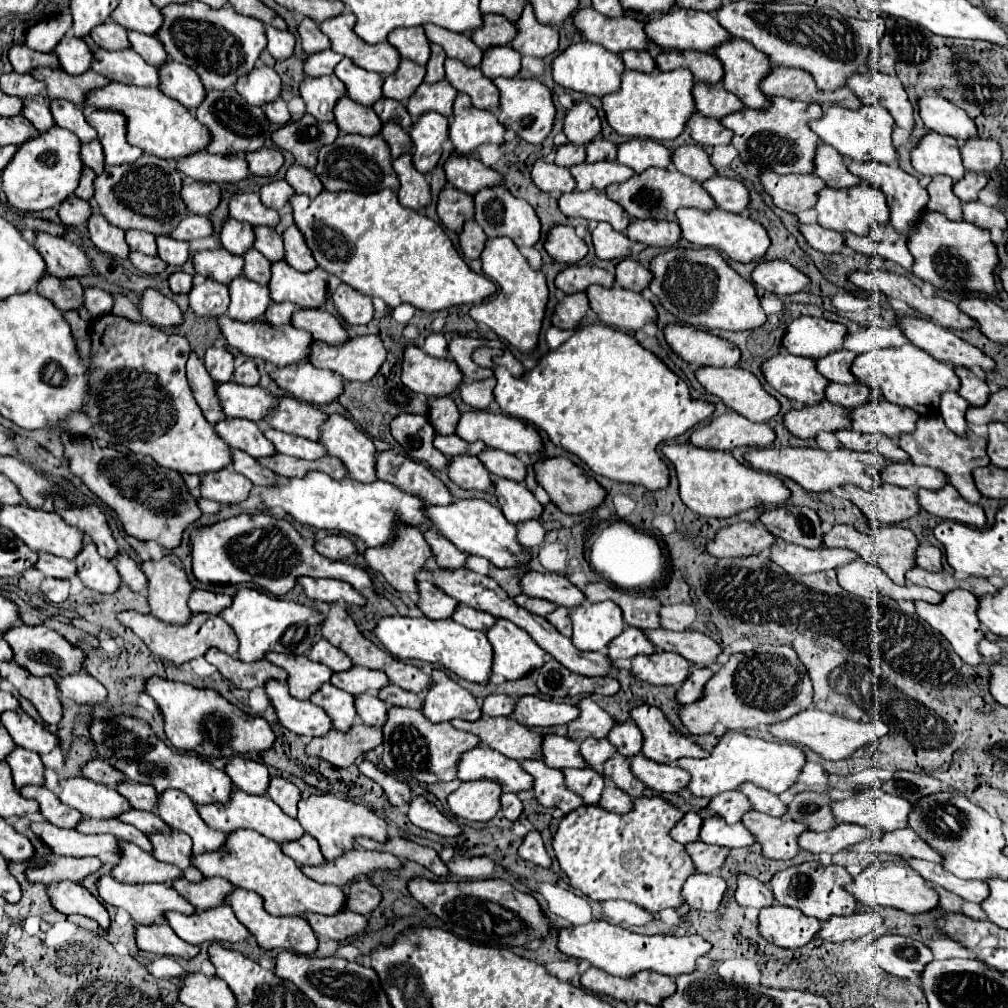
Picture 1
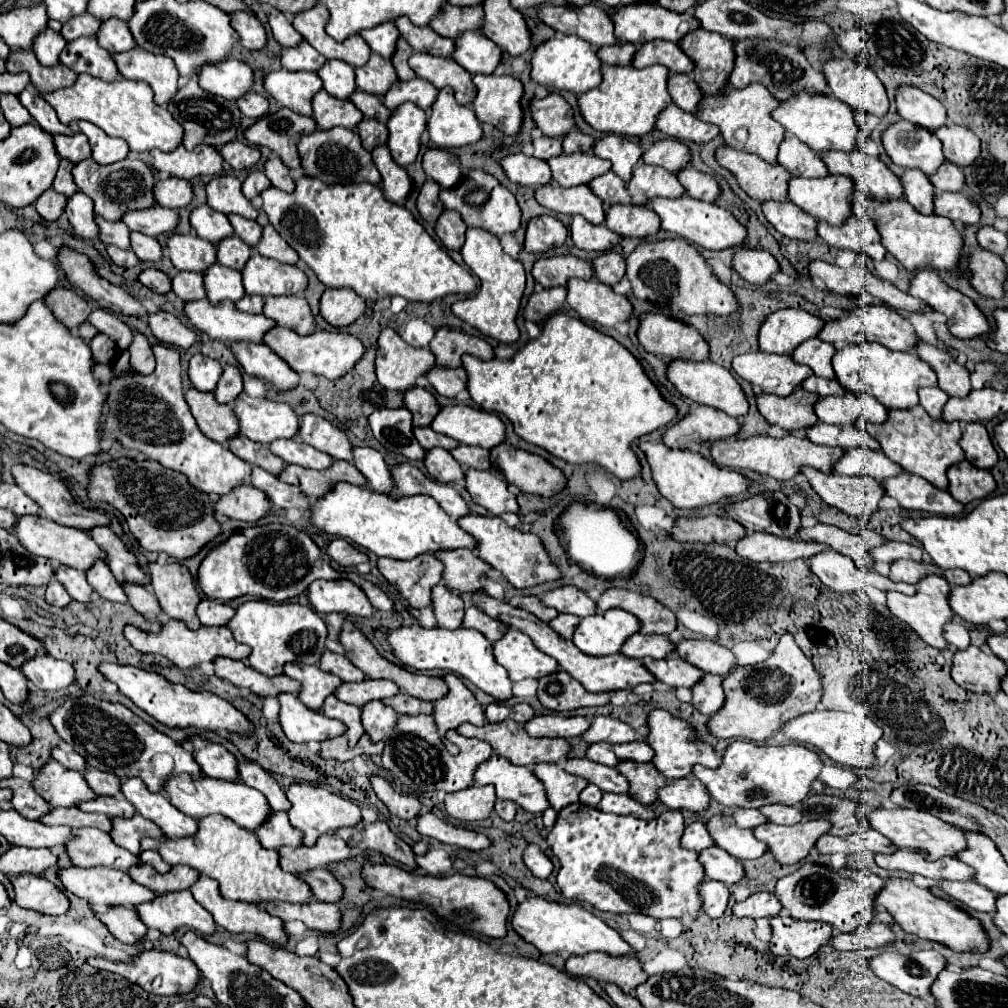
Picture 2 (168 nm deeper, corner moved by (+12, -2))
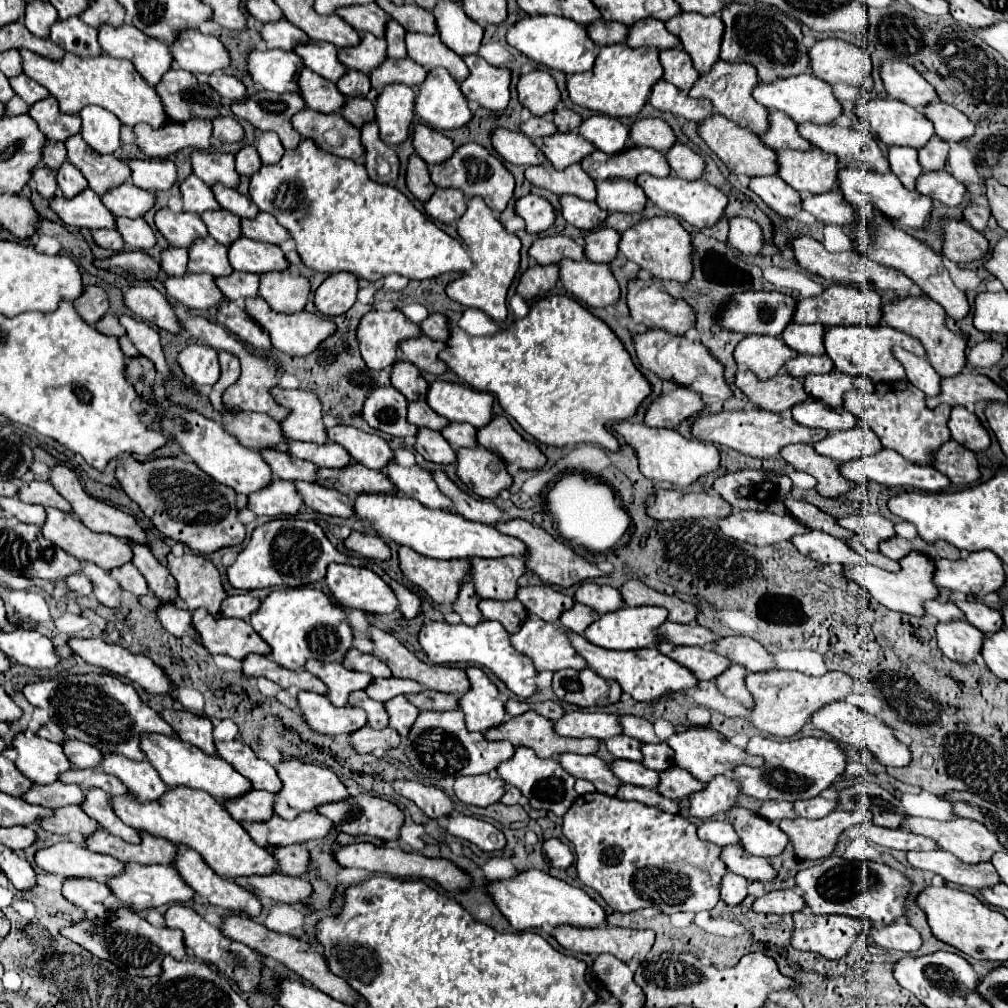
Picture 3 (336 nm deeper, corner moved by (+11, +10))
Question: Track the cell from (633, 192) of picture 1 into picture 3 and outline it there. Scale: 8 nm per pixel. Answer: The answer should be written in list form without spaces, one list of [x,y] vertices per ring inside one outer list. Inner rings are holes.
[[[639,146],[627,148],[625,152],[619,152],[615,156],[595,150],[581,160],[581,166],[593,180],[605,180],[605,178],[635,180],[637,174],[643,172],[649,172],[659,178],[671,174],[669,164],[665,162],[665,156],[659,150],[639,148]]]

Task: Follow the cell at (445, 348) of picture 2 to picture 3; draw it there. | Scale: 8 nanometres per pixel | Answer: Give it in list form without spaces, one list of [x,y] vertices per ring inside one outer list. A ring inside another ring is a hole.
[[[431,312],[431,314],[419,324],[419,328],[421,328],[421,332],[423,332],[425,336],[429,336],[429,338],[433,338],[433,340],[441,340],[441,342],[445,342],[445,338],[447,338],[447,334],[449,334],[449,330],[447,330],[447,318],[445,318],[443,314],[439,314],[439,312]]]

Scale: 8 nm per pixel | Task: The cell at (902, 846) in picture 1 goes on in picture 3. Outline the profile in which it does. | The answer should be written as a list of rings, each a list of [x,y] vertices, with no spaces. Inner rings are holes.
[[[943,850],[933,852],[907,852],[907,860],[911,866],[919,870],[929,870],[933,874],[943,876],[947,882],[955,882],[959,886],[967,886],[973,890],[985,890],[1001,882],[997,870],[991,862],[981,864],[965,864],[953,854]]]

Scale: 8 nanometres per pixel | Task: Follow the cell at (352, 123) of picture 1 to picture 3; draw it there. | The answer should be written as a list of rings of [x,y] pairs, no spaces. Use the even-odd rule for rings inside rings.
[[[301,70],[301,74],[297,76],[297,84],[305,104],[317,112],[323,112],[323,114],[339,112],[341,106],[345,104],[345,96],[341,96],[337,86],[313,74],[311,70]]]

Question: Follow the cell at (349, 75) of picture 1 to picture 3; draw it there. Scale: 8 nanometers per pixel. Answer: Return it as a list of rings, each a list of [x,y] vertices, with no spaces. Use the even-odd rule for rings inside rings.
[[[329,42],[299,44],[293,48],[293,52],[301,58],[303,66],[331,82],[337,82],[337,78],[341,78],[341,74],[345,72],[345,66],[337,62],[337,48],[333,48],[333,44]]]

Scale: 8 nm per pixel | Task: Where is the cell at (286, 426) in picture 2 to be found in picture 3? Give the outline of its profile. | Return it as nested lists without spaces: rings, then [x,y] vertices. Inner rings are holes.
[[[273,388],[271,394],[281,406],[291,410],[291,416],[285,418],[285,422],[281,422],[281,428],[285,430],[287,438],[315,444],[329,442],[323,424],[323,406],[317,394],[307,390],[285,388]]]

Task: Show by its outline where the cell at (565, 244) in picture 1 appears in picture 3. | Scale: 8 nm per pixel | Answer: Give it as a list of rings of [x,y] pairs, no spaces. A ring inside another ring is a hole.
[[[535,194],[519,198],[515,202],[515,214],[525,220],[525,228],[531,234],[539,234],[555,222],[553,206],[545,198]]]

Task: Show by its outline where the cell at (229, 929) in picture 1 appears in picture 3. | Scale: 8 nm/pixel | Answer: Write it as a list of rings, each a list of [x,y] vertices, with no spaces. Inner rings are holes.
[[[127,862],[127,864],[123,864],[123,870],[119,874],[105,878],[105,882],[123,904],[127,904],[129,908],[133,908],[137,912],[141,912],[145,908],[163,906],[163,904],[187,902],[195,896],[193,890],[189,890],[189,886],[185,886],[185,882],[181,882],[181,876],[177,874],[177,870],[173,870],[173,866],[161,866],[161,864],[145,866],[145,864],[137,864],[137,862]]]

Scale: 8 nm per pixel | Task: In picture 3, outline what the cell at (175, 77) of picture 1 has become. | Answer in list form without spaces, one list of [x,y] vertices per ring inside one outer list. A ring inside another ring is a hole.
[[[121,24],[121,26],[99,26],[99,46],[105,54],[109,56],[117,56],[117,58],[125,58],[129,62],[133,62],[133,66],[137,68],[137,72],[147,80],[149,86],[157,86],[157,82],[161,80],[161,76],[171,68],[171,54],[169,54],[169,46],[157,38],[149,38],[147,34],[143,34],[139,28],[131,26],[131,24]]]

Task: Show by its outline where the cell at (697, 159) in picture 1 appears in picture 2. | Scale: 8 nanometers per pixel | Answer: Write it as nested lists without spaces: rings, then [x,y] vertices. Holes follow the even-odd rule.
[[[668,138],[668,140],[656,142],[650,150],[646,150],[642,160],[646,164],[660,166],[676,176],[680,170],[684,170],[690,164],[690,150],[686,144],[682,144],[674,138]]]

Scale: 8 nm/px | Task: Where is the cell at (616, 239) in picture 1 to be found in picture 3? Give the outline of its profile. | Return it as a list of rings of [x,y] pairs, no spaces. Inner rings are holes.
[[[569,194],[561,196],[559,202],[563,218],[581,230],[593,230],[599,224],[603,224],[603,220],[607,218],[607,212],[601,210],[595,202],[587,202]]]

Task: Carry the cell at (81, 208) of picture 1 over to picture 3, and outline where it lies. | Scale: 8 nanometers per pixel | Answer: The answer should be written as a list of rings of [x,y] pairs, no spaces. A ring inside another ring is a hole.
[[[37,164],[37,166],[33,168],[33,172],[31,172],[31,178],[33,178],[33,182],[35,182],[37,192],[39,192],[43,198],[51,200],[51,198],[57,194],[55,172],[49,170],[47,166],[39,166],[39,164]]]

